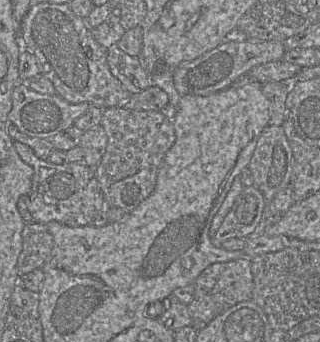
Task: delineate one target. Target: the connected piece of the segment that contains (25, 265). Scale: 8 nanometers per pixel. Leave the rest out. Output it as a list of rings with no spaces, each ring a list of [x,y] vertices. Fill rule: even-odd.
[[[26,223],[22,231],[23,248],[17,261],[17,272],[22,277],[42,268],[51,255],[54,238],[43,223]]]

